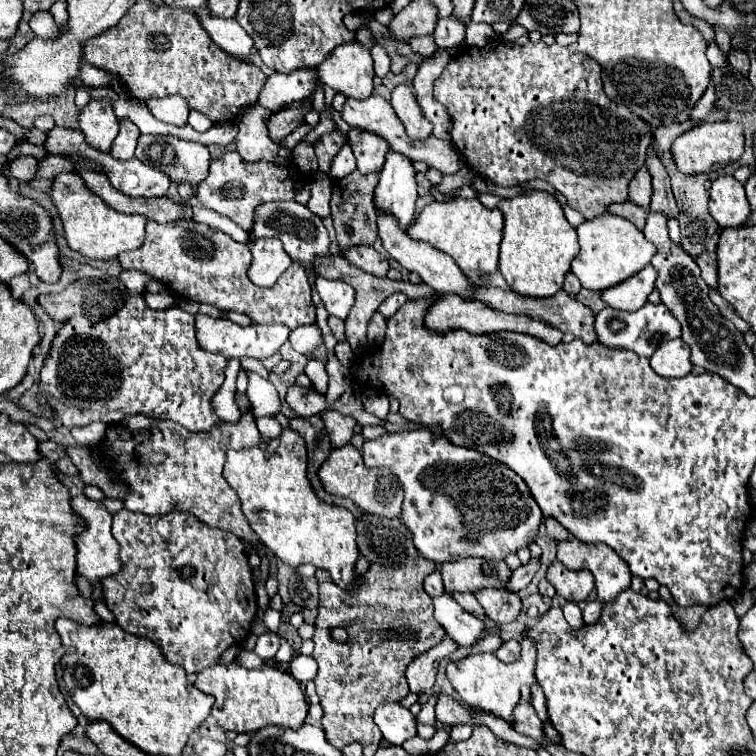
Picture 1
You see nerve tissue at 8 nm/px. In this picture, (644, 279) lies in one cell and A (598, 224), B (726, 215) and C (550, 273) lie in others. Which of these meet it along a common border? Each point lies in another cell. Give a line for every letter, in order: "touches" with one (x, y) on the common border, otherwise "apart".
A: touches (626, 279)
B: apart
C: apart

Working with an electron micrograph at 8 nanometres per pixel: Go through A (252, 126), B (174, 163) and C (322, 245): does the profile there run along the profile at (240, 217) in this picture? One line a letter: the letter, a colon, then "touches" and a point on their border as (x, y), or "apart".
A: touches (260, 159)
B: touches (207, 174)
C: touches (260, 205)

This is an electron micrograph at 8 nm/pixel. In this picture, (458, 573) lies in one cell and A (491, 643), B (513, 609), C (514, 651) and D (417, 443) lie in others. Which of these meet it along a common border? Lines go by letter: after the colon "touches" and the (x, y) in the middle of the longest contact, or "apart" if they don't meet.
A: apart
B: touches (490, 587)
C: apart
D: touches (472, 557)

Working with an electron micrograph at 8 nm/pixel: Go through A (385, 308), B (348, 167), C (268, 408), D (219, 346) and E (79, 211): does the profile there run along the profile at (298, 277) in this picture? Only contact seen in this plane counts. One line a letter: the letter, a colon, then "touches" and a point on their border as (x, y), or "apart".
A: apart
B: apart
C: apart
D: touches (271, 324)
E: touches (140, 245)

